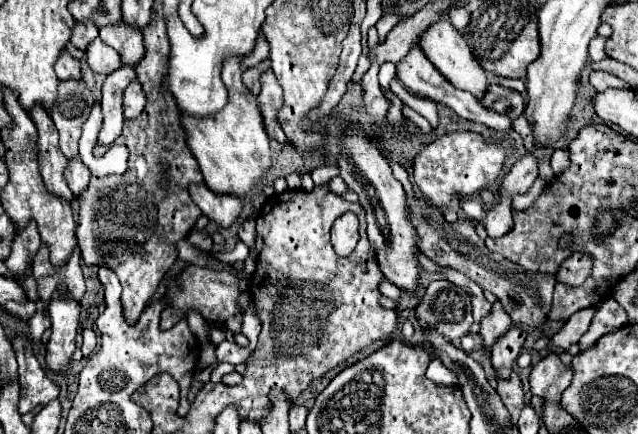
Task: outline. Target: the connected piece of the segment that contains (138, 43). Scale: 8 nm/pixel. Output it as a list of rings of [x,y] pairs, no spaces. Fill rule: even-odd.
[[[123,21],[117,27],[103,27],[99,31],[99,37],[117,53],[121,53],[121,67],[137,67],[145,55],[143,33],[125,25]]]

